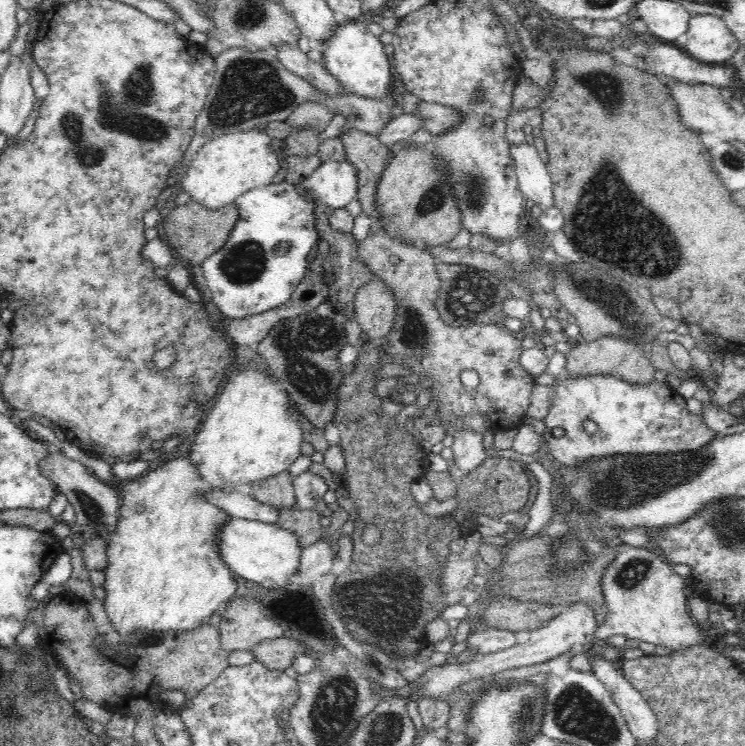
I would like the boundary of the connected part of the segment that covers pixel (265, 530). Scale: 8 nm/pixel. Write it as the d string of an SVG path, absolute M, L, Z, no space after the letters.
M226 519L219 528L219 547L223 561L236 575L258 582L264 588L275 589L291 582L299 567L302 547L296 534L277 523L265 523L248 519Z

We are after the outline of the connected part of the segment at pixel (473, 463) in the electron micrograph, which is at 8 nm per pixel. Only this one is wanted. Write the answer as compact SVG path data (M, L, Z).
M459 424L456 429L452 431L454 434L453 458L458 468L462 471L464 476L472 473L476 468L479 468L489 458L484 451L482 445L482 433L474 433L467 431Z

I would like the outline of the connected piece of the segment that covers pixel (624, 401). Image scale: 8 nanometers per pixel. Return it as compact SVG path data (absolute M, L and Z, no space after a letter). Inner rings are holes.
M565 372L555 378L551 384L553 393L551 396L551 405L543 418L545 424L544 448L554 456L554 459L562 463L563 468L580 468L582 464L588 462L588 458L598 458L598 456L610 455L633 455L633 454L651 454L661 455L675 453L676 451L687 451L699 449L706 446L717 432L708 428L704 422L703 416L690 414L684 399L675 389L666 385L665 381L651 380L648 384L630 383L620 375L588 375L570 377ZM592 420L596 422L598 431L588 435L582 431L582 422ZM560 426L564 429L565 435L556 439L552 437L549 430Z

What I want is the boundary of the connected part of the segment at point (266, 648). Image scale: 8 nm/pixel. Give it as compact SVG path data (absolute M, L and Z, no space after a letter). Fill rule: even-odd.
M282 636L263 640L258 646L254 646L251 652L254 659L268 669L284 671L292 666L298 654L306 655L307 651L311 650L304 649L304 645L297 640Z

